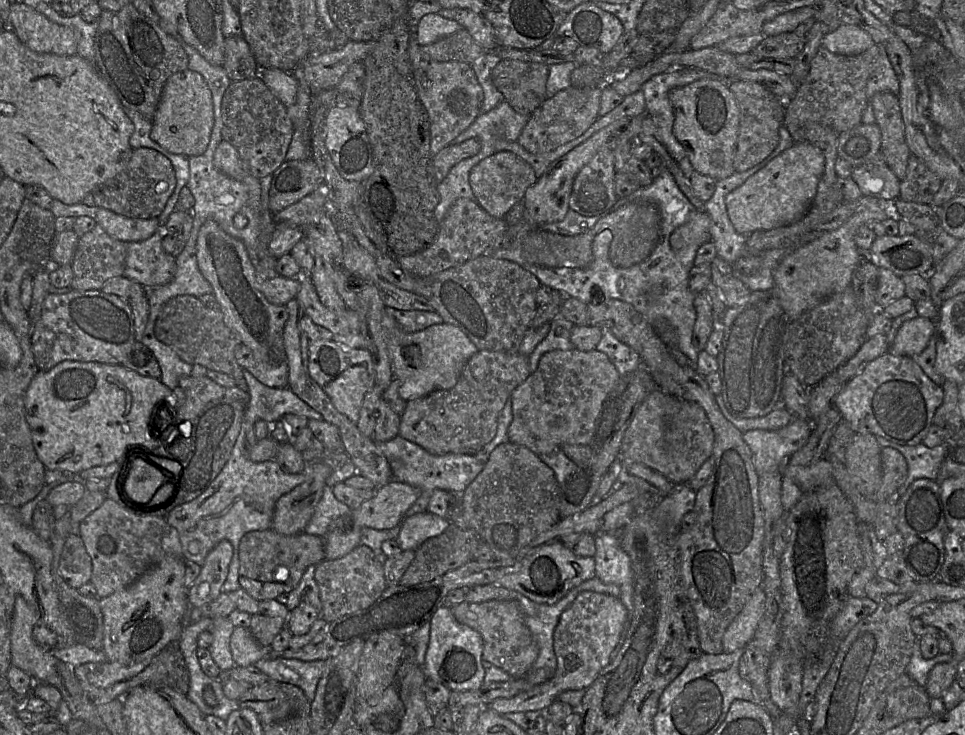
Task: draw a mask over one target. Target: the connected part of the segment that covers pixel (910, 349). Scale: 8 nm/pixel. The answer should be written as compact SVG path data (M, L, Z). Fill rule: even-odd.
M916 317L901 324L888 352L912 357L921 353L936 331L936 323L925 317Z

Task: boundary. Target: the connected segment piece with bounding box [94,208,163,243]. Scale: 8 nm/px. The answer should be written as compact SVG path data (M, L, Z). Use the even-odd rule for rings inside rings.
M97 208L94 220L113 239L122 242L142 242L163 228L158 218L132 219L104 208Z

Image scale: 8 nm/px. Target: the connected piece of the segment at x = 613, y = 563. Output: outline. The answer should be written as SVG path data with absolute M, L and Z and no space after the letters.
M598 534L595 537L596 552L594 555L596 576L606 584L615 584L622 590L622 598L627 609L627 620L624 623L620 639L611 651L610 661L614 659L623 645L629 628L629 618L634 609L634 576L631 561L622 549L615 534Z

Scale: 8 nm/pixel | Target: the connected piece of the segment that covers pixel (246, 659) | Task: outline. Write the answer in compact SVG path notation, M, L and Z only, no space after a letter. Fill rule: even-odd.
M234 627L229 645L232 659L236 666L254 665L257 661L267 656L267 649L263 648L255 640L248 628Z

